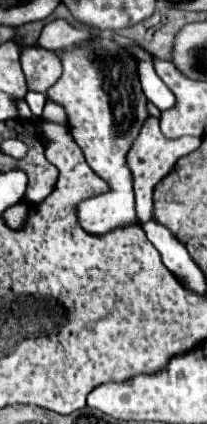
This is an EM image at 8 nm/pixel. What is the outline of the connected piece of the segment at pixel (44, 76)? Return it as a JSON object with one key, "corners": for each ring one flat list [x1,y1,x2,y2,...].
{"corners":[[36,45,24,47,20,62,28,84,28,91,38,91,46,95,48,87,52,87,62,75,60,59,52,51,46,51]]}

